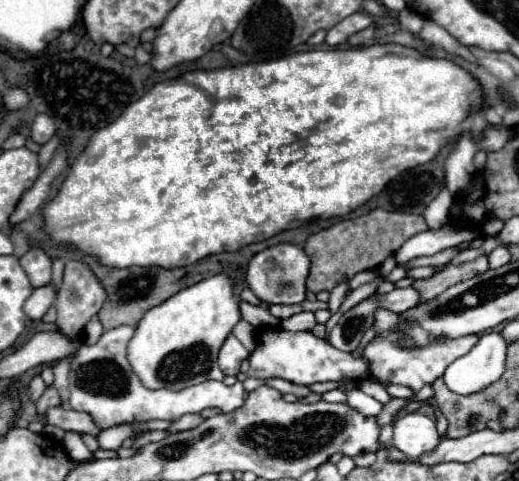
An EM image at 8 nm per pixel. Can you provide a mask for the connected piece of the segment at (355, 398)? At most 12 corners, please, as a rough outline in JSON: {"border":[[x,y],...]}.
{"border":[[358,387],[346,391],[346,401],[356,411],[378,415],[382,403]]}

